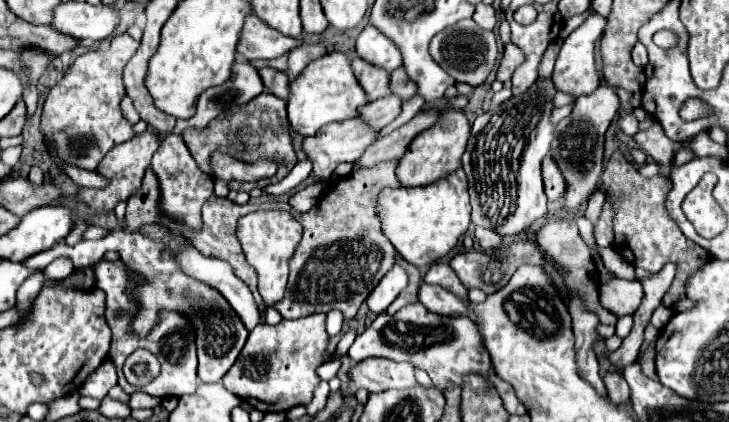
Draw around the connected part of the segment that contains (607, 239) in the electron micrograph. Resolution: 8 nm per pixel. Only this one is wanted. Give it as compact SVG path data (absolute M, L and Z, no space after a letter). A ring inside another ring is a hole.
M606 199L606 203L604 203L600 221L594 229L594 237L596 237L596 243L600 247L610 247L612 245L612 205L610 205L610 199Z

